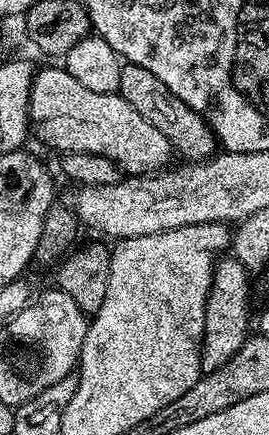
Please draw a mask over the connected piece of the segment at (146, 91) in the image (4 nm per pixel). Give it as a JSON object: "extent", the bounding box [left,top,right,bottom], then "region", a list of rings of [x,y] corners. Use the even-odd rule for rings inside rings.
{"extent":[118,64,219,163],"region":[[[123,64],[118,93],[128,103],[132,103],[132,107],[136,107],[136,111],[140,111],[140,115],[144,115],[144,119],[148,119],[148,123],[152,123],[152,127],[156,127],[156,131],[164,135],[164,139],[168,139],[171,150],[177,156],[178,153],[182,156],[179,158],[197,163],[209,161],[215,156],[219,144],[214,132],[210,130],[210,125],[200,114],[192,111],[188,103],[176,99],[176,95],[172,95],[172,91],[168,91],[168,87],[164,87],[164,83],[160,83],[160,79],[152,75],[152,71],[144,71],[144,67],[139,65]]]}

